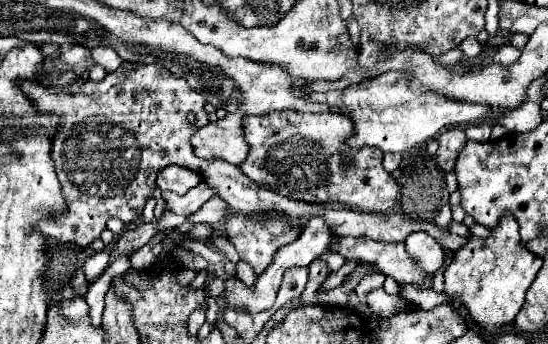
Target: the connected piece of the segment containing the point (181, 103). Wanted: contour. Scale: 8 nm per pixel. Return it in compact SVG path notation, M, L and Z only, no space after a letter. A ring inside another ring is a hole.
M124 63L116 71L108 73L98 83L88 79L85 82L73 81L67 87L52 88L32 85L32 83L24 81L22 91L30 97L32 105L36 105L40 111L58 113L60 119L64 121L64 125L60 127L60 133L52 141L52 159L54 159L54 165L56 165L58 179L62 183L62 191L64 191L64 199L68 203L68 211L62 213L60 217L56 217L56 221L40 221L38 223L40 233L44 233L46 237L52 237L60 243L74 243L78 247L88 247L94 239L100 237L100 233L104 231L106 221L110 217L118 217L126 225L132 223L132 221L138 221L142 217L142 209L144 209L146 199L152 197L156 173L160 169L168 167L168 165L180 165L180 167L196 169L200 173L202 181L208 181L208 185L212 185L212 189L216 189L216 195L220 199L224 199L232 211L242 213L242 215L254 215L258 211L284 211L292 221L300 221L300 223L306 223L308 219L312 219L316 215L322 215L330 223L334 235L342 235L342 237L364 235L364 237L370 237L374 241L404 241L414 231L426 231L426 233L430 233L432 237L438 239L442 249L448 249L448 251L456 251L458 247L462 247L466 243L466 237L460 237L460 235L454 235L454 233L444 233L432 221L410 219L408 215L400 215L400 213L382 215L382 213L364 213L364 211L352 211L352 209L336 211L336 209L324 209L320 205L310 205L310 203L304 203L304 201L280 197L280 195L272 193L272 189L264 189L264 187L256 185L254 181L250 181L248 177L244 177L244 173L240 173L240 169L236 165L228 165L226 161L220 161L220 159L218 161L198 159L194 155L192 145L190 145L190 137L196 133L196 129L200 129L208 123L208 113L204 111L206 99L200 91L194 91L186 83L184 77L174 77L164 67L160 67L156 63L154 65ZM190 113L196 115L196 125L188 121Z

